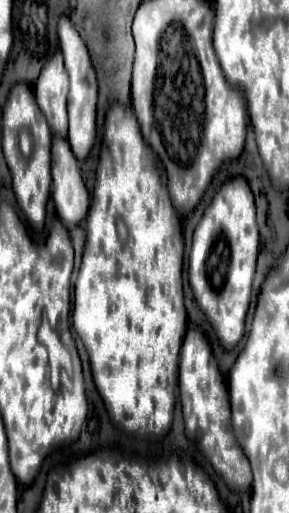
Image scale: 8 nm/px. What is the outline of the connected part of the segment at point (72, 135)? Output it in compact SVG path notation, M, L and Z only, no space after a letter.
M68 16L60 18L58 34L60 34L60 48L62 48L66 72L70 76L70 92L68 92L70 130L68 130L68 142L70 142L70 148L72 148L74 156L78 158L78 162L84 162L90 156L90 150L92 150L94 140L96 140L96 102L98 102L96 72L92 68L86 44L80 38L80 34L76 32L76 28L72 26L72 22L68 20Z

